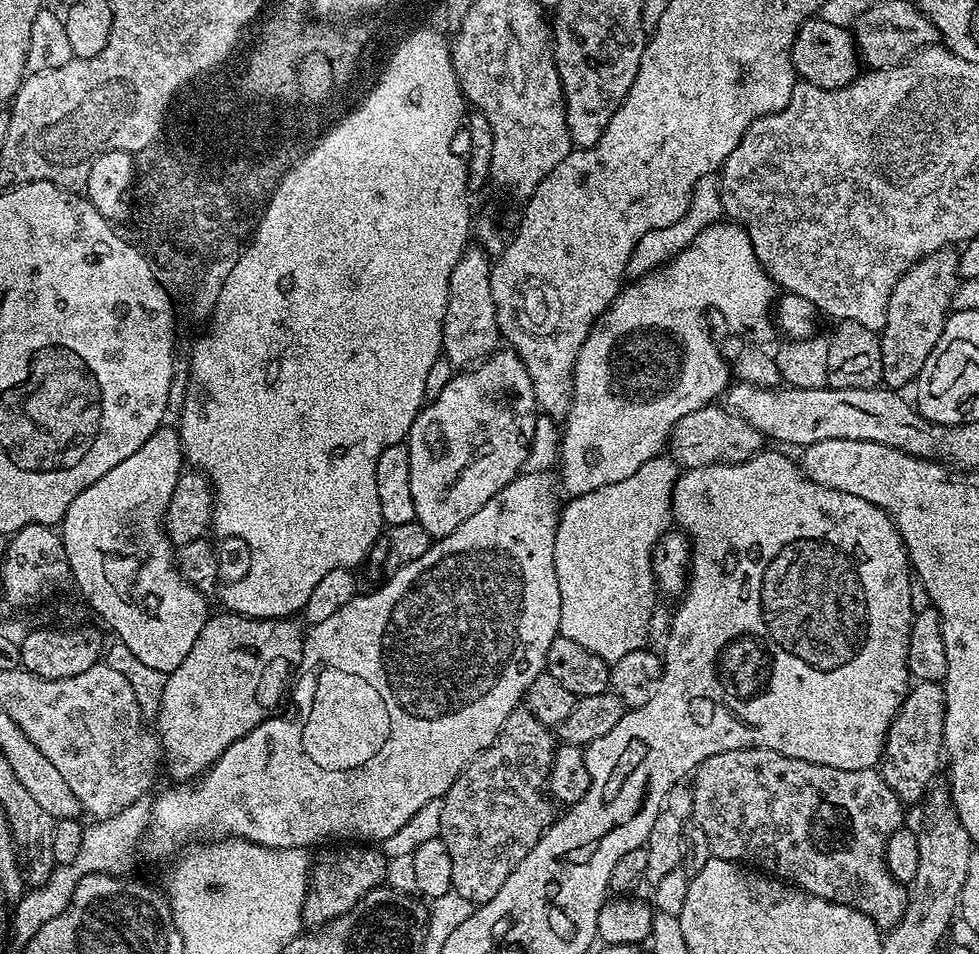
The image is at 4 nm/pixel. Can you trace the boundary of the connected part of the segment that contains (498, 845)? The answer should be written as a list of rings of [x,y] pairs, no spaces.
[[[527,707],[516,708],[510,718],[502,726],[502,730],[494,738],[494,742],[486,750],[482,750],[468,763],[460,776],[450,786],[450,790],[440,800],[442,806],[442,822],[439,839],[446,842],[446,850],[450,850],[450,866],[454,866],[452,875],[452,891],[462,894],[473,906],[484,904],[498,890],[502,890],[502,882],[510,878],[510,874],[534,850],[534,846],[542,838],[542,834],[557,819],[553,801],[546,791],[548,775],[552,769],[554,755],[554,732],[551,727],[529,712]]]

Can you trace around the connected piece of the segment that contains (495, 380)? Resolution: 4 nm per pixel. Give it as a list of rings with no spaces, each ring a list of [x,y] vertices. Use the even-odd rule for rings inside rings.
[[[497,350],[487,360],[481,360],[471,370],[464,370],[453,375],[452,380],[446,383],[446,388],[436,398],[427,401],[421,408],[406,437],[408,453],[410,454],[410,494],[414,494],[414,510],[416,511],[415,523],[421,524],[428,531],[429,536],[439,538],[449,536],[451,532],[458,530],[458,526],[462,526],[462,522],[466,522],[466,518],[470,518],[470,514],[478,514],[478,510],[482,510],[482,506],[486,506],[486,502],[490,502],[490,498],[494,498],[494,494],[498,494],[498,490],[502,490],[510,481],[521,475],[527,462],[528,447],[531,445],[531,439],[534,438],[537,415],[538,405],[534,386],[530,382],[530,374],[526,370],[526,366],[520,361],[520,355],[517,352]]]

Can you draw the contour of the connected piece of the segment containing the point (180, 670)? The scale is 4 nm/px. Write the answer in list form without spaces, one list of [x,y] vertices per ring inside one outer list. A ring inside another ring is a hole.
[[[221,611],[221,616],[216,614],[209,615],[206,626],[202,626],[202,634],[198,634],[198,638],[194,641],[194,646],[190,649],[190,654],[186,654],[182,666],[178,666],[174,671],[167,673],[164,689],[162,690],[162,706],[158,710],[158,714],[154,718],[154,728],[160,737],[160,747],[164,750],[163,763],[166,765],[166,772],[173,776],[176,782],[191,782],[197,776],[203,776],[208,771],[208,767],[215,762],[221,754],[224,753],[234,742],[238,742],[238,738],[242,738],[246,734],[250,734],[250,730],[254,730],[269,716],[277,711],[276,703],[280,699],[285,699],[286,689],[290,684],[290,677],[295,673],[299,663],[300,656],[304,653],[304,637],[305,629],[299,628],[292,618],[281,618],[278,620],[255,620],[253,616],[240,616],[237,612]]]

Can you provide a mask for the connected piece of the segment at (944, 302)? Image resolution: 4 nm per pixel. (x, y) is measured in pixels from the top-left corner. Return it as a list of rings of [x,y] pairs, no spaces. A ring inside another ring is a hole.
[[[943,248],[914,266],[898,278],[886,306],[886,326],[879,332],[882,346],[882,380],[893,390],[904,390],[919,376],[930,350],[942,338],[944,322],[950,315],[952,299],[961,278],[958,270],[959,255],[952,248]]]

